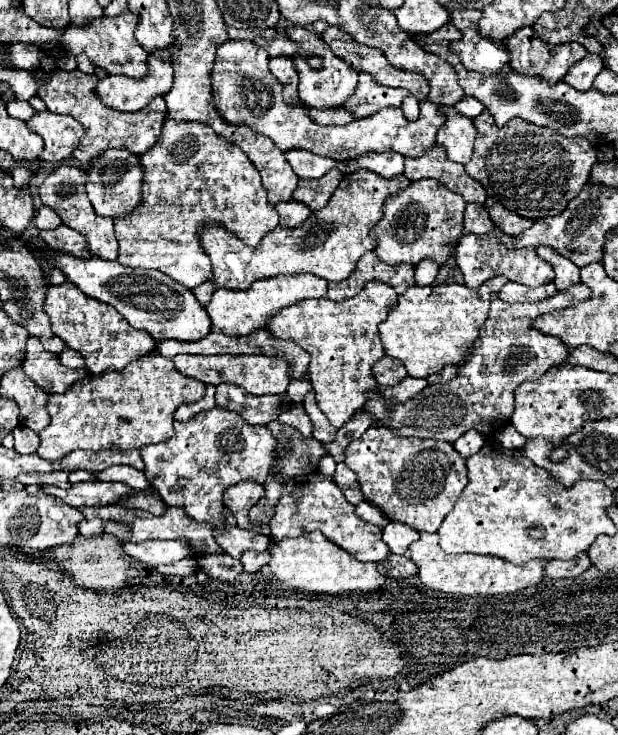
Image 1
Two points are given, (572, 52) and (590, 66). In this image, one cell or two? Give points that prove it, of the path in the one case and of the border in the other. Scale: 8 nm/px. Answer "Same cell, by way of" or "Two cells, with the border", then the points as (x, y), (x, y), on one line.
Two cells, with the border (562, 81), (562, 78), (568, 73), (568, 70), (574, 64), (576, 64), (576, 62), (583, 60), (587, 56), (587, 53)

